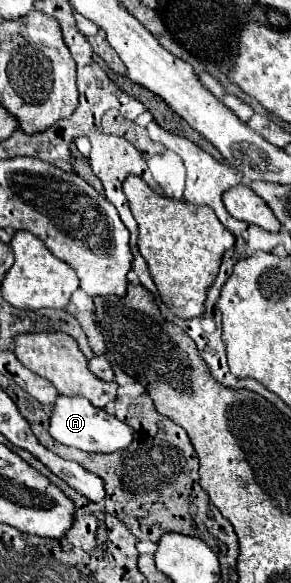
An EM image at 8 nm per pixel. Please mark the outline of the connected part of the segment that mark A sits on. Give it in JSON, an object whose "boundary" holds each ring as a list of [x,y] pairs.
{"boundary":[[[57,396],[49,416],[49,434],[65,446],[73,446],[85,452],[105,452],[105,454],[119,452],[127,448],[133,440],[133,430],[127,424],[107,414],[103,408],[93,406],[87,398],[81,396]]]}

